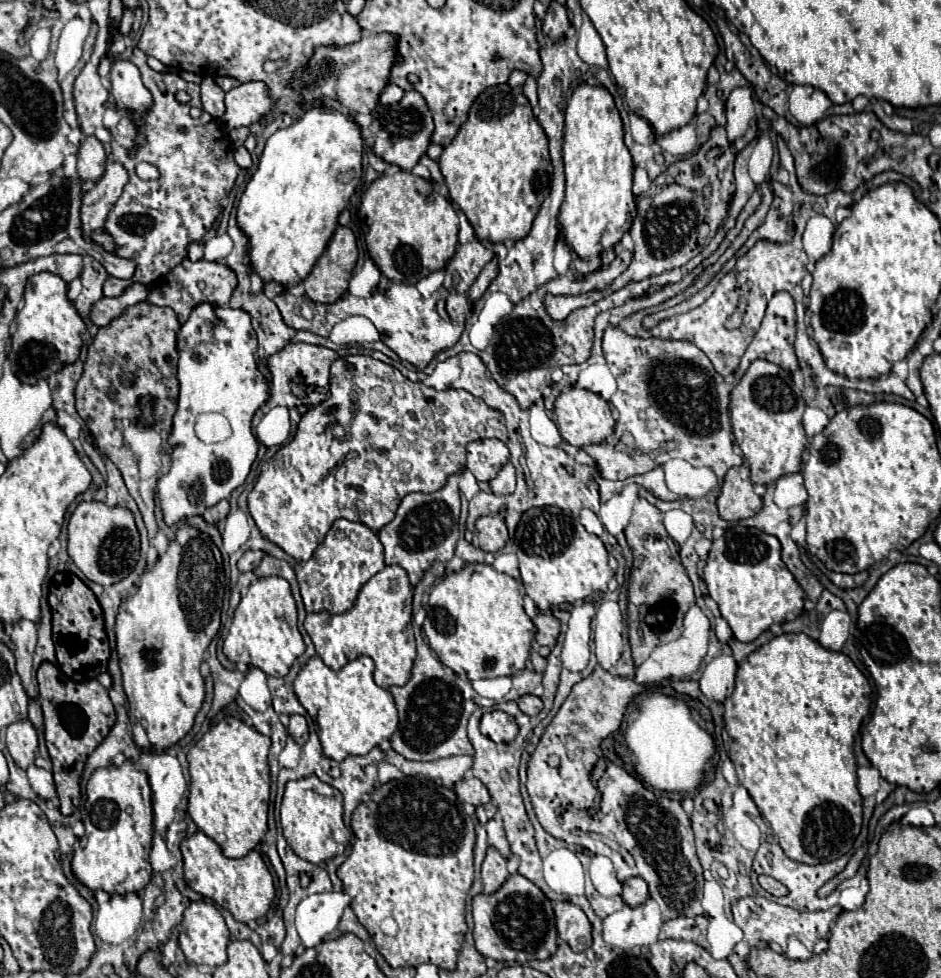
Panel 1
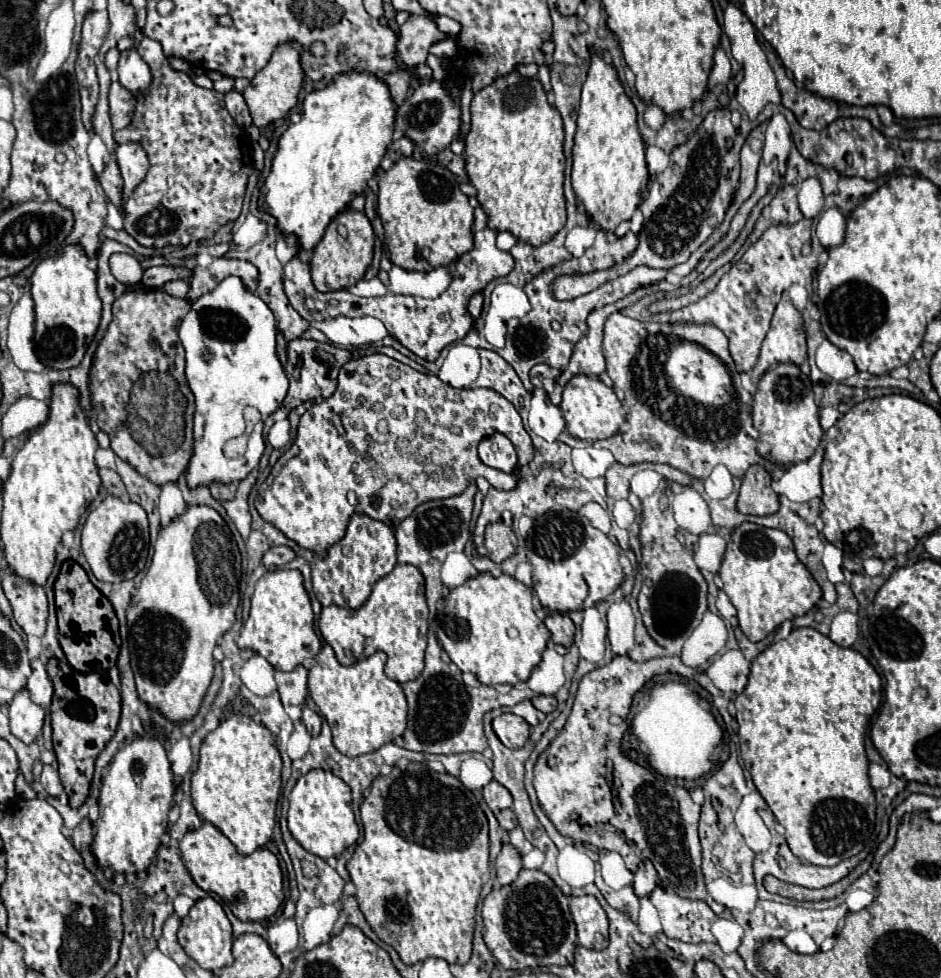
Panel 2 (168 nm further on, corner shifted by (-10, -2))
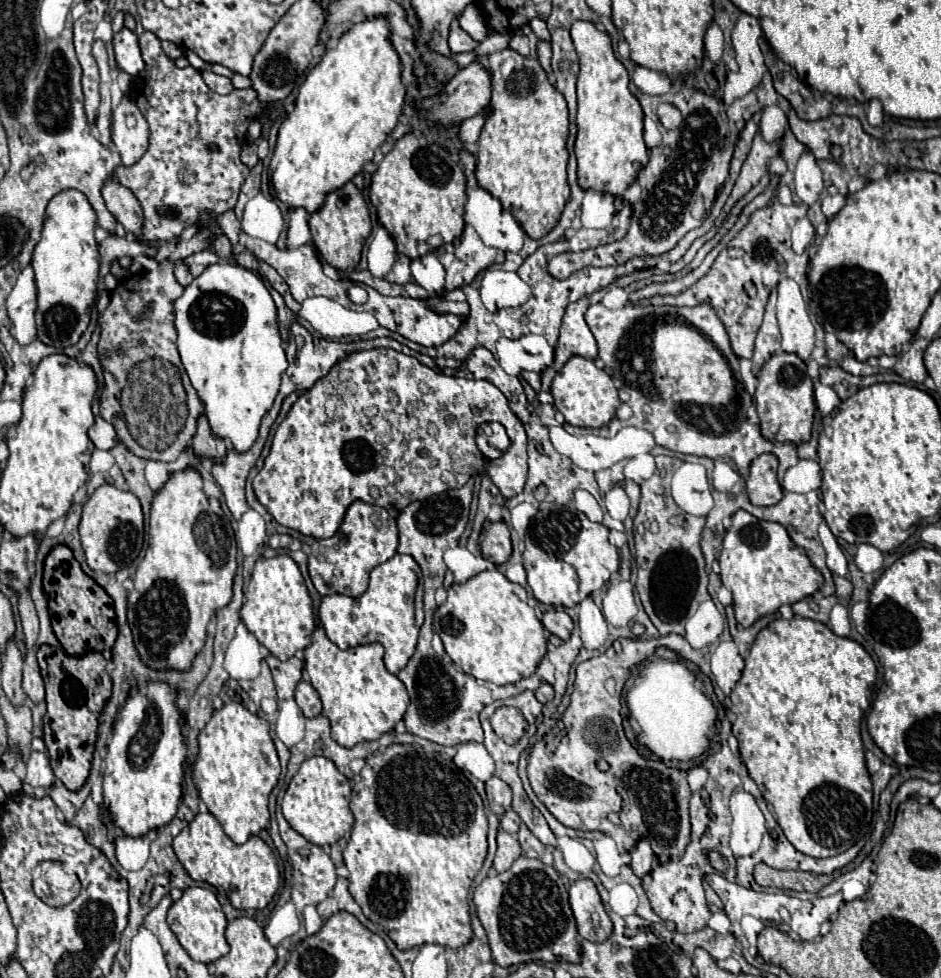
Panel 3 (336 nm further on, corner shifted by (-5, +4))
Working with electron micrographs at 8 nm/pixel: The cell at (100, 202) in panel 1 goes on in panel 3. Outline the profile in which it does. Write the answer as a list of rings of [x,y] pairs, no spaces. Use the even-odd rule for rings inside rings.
[[[124,96],[122,102],[116,106],[112,118],[112,142],[122,156],[122,164],[126,168],[134,166],[148,148],[146,120],[128,96]]]

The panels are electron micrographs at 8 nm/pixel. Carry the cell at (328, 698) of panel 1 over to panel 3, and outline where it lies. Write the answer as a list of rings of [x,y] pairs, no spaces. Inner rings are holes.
[[[316,628],[312,644],[304,654],[304,668],[324,704],[324,714],[332,726],[332,738],[340,746],[354,748],[358,742],[378,740],[402,720],[408,708],[406,686],[384,668],[384,648],[380,644],[340,650],[328,640],[322,628]]]

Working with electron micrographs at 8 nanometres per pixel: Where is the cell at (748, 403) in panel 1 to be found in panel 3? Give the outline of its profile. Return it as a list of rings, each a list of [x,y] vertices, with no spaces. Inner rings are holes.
[[[778,352],[766,360],[758,374],[758,386],[754,394],[756,412],[760,418],[760,432],[770,442],[792,442],[800,444],[810,440],[812,422],[816,414],[812,382],[806,374],[806,364],[786,352]]]

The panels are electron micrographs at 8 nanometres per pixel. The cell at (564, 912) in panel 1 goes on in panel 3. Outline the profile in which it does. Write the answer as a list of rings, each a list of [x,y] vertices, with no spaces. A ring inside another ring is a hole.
[[[582,878],[570,884],[570,906],[576,918],[578,936],[590,942],[604,942],[610,936],[610,918],[592,880]]]

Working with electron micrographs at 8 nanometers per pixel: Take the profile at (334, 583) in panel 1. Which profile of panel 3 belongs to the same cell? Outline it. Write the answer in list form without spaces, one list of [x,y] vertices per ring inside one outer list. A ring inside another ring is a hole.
[[[354,502],[332,538],[316,540],[308,552],[308,572],[320,596],[344,594],[350,598],[362,596],[368,588],[368,574],[374,566],[390,560],[398,548],[396,520],[380,506]]]

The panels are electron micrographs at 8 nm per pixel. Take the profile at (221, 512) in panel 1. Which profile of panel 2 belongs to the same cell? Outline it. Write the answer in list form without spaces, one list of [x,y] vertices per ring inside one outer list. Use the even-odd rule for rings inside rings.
[[[213,482],[211,486],[211,494],[219,500],[219,502],[225,502],[225,500],[231,500],[235,496],[235,490],[237,490],[237,484],[231,482],[231,484],[221,484],[221,482]]]

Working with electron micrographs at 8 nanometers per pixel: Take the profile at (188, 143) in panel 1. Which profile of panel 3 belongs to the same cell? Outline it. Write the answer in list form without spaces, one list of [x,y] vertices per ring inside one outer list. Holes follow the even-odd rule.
[[[152,32],[140,34],[138,42],[146,68],[134,78],[128,96],[136,102],[136,106],[148,122],[150,146],[134,166],[118,168],[118,180],[120,184],[132,190],[132,194],[138,198],[142,206],[142,238],[146,238],[148,242],[160,242],[178,238],[186,226],[198,224],[204,212],[208,212],[212,218],[218,218],[236,206],[240,186],[248,176],[248,166],[240,160],[240,138],[246,138],[246,128],[250,120],[254,120],[264,110],[264,104],[256,100],[252,88],[234,90],[226,96],[216,94],[206,86],[202,74],[192,66],[188,66],[186,70],[176,68],[176,64],[166,58],[158,36]],[[212,144],[216,146],[214,152],[210,148]]]

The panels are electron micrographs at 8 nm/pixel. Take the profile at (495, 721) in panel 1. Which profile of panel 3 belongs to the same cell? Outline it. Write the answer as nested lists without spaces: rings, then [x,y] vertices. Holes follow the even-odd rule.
[[[502,706],[498,708],[492,718],[490,724],[494,728],[494,732],[506,742],[506,744],[514,744],[524,736],[526,730],[526,718],[522,716],[522,712],[518,708],[508,708]]]

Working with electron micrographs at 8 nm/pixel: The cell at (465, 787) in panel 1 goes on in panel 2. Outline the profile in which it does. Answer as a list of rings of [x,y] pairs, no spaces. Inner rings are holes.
[[[491,780],[491,782],[483,788],[483,796],[485,796],[487,806],[489,806],[495,814],[499,814],[501,810],[513,806],[511,792],[509,792],[505,786],[501,786],[499,782],[495,782],[495,780]]]

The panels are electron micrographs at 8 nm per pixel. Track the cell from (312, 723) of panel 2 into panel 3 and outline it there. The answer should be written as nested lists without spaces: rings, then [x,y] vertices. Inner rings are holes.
[[[300,682],[298,688],[296,688],[296,704],[300,706],[300,710],[304,712],[306,718],[316,718],[320,716],[322,712],[322,702],[320,702],[320,696],[318,692],[312,688],[310,682]]]

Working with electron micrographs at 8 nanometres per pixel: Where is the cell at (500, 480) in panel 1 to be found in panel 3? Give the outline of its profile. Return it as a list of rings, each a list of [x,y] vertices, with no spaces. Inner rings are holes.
[[[388,348],[352,352],[344,360],[334,364],[334,368],[328,372],[328,376],[318,380],[310,390],[306,390],[296,400],[296,404],[292,406],[288,416],[278,426],[278,430],[274,434],[274,440],[272,440],[270,454],[264,460],[264,468],[252,480],[252,488],[254,488],[254,494],[256,494],[258,502],[274,516],[274,520],[278,524],[282,524],[286,528],[292,528],[292,530],[296,530],[296,532],[300,532],[304,536],[330,538],[330,536],[336,534],[336,530],[338,530],[338,526],[340,526],[340,522],[342,522],[342,518],[346,514],[346,508],[356,500],[362,500],[362,502],[374,504],[374,506],[382,506],[396,518],[410,502],[430,498],[430,496],[440,494],[440,492],[450,490],[450,488],[462,488],[476,474],[484,476],[486,474],[486,460],[482,458],[482,452],[478,450],[478,446],[474,442],[474,434],[476,434],[476,428],[486,422],[486,418],[490,418],[494,422],[500,422],[506,428],[508,434],[526,434],[522,422],[510,410],[506,396],[494,384],[490,384],[488,380],[466,380],[466,378],[456,378],[456,376],[444,376],[442,372],[434,372],[432,368],[420,364],[416,358],[406,356],[402,352],[396,352],[396,350],[388,350]]]

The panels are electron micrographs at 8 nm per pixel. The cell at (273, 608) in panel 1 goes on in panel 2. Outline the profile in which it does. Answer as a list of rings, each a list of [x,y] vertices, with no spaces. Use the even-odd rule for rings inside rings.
[[[273,570],[263,574],[251,598],[251,612],[237,640],[239,648],[251,648],[267,658],[277,670],[293,670],[305,658],[313,658],[321,650],[321,640],[313,628],[313,608],[303,586],[299,570]]]

